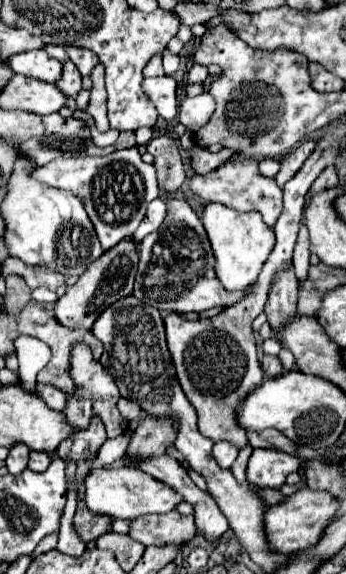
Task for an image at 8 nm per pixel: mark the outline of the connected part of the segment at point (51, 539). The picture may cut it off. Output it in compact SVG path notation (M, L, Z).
M52 532L52 534L44 536L44 538L40 540L40 544L36 546L36 550L32 552L32 558L40 556L40 554L44 554L44 552L50 552L50 550L54 550L54 548L56 548L56 542L58 542L58 532Z

